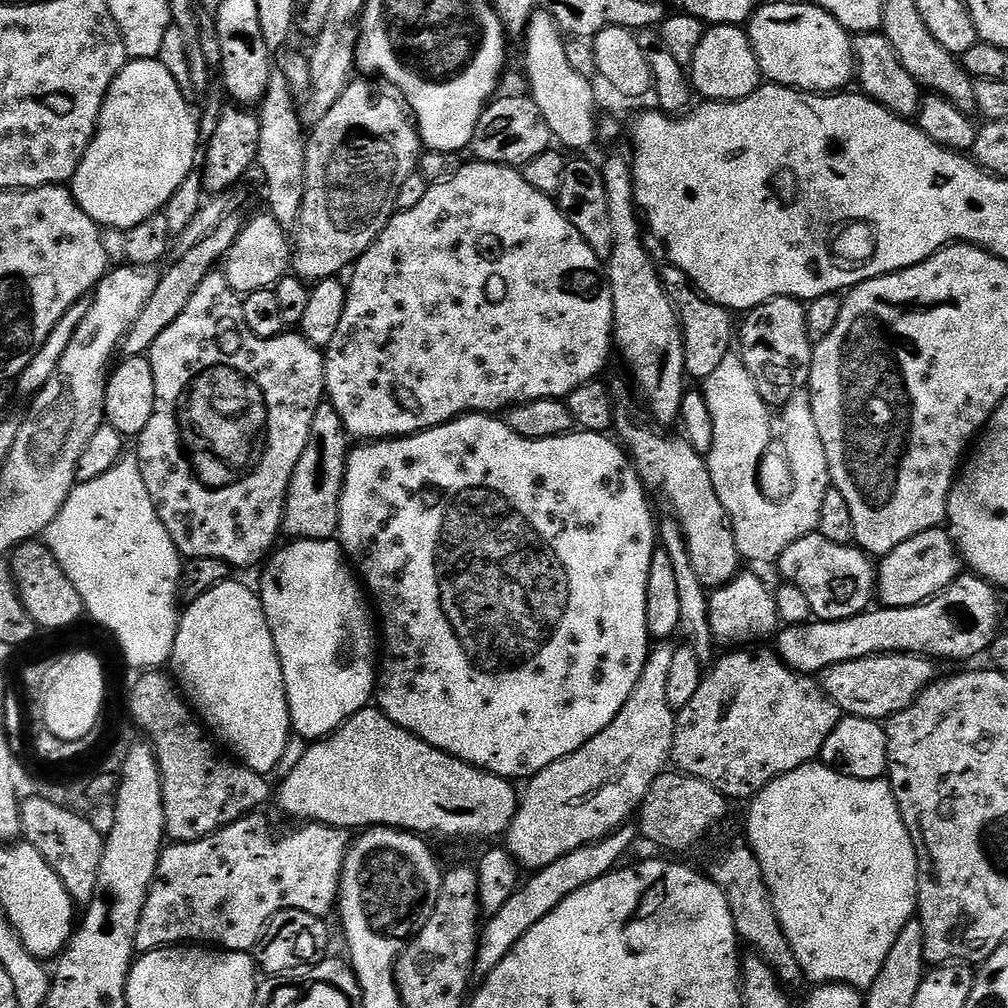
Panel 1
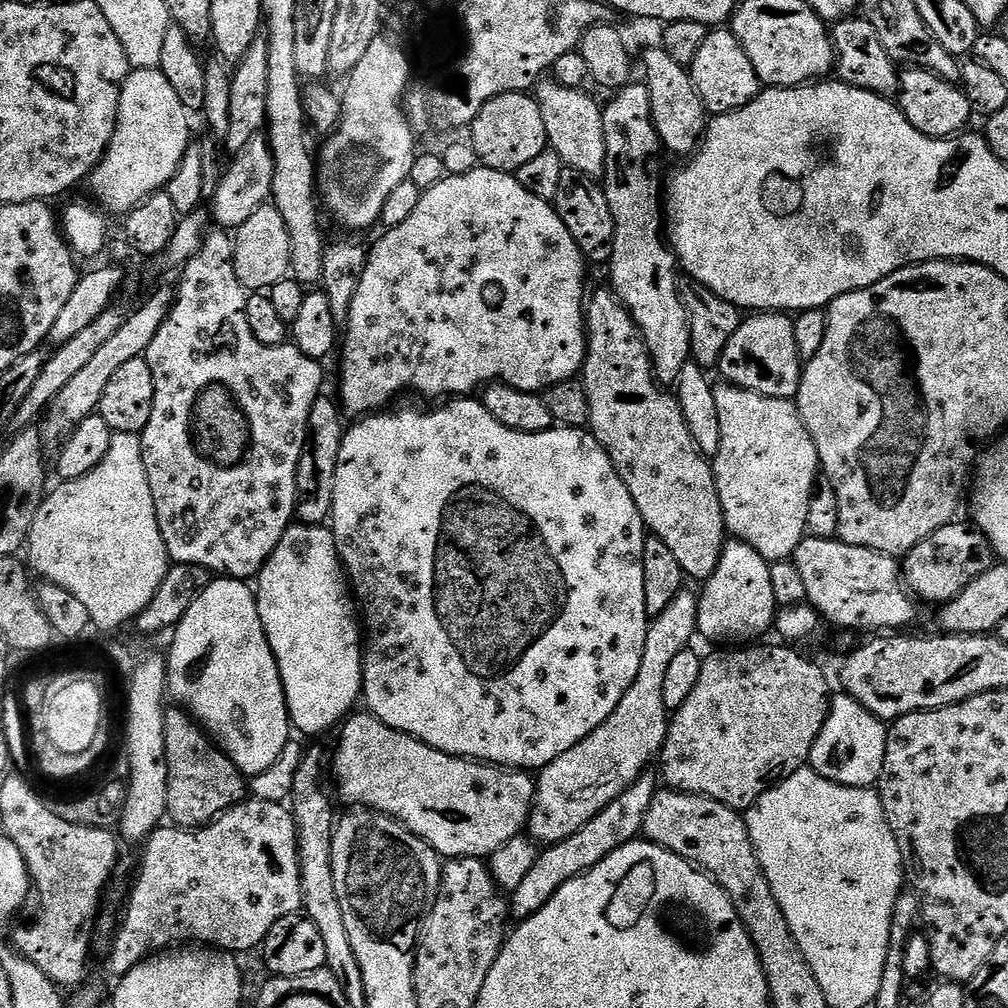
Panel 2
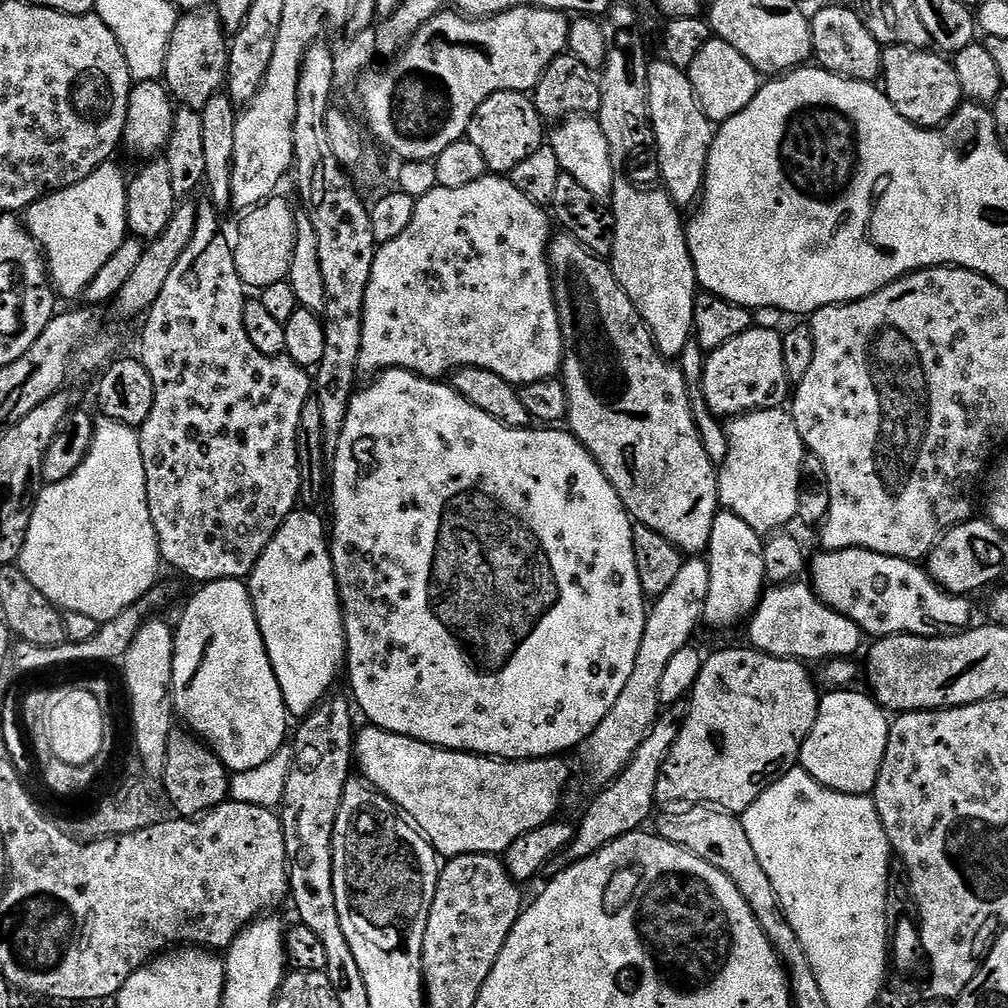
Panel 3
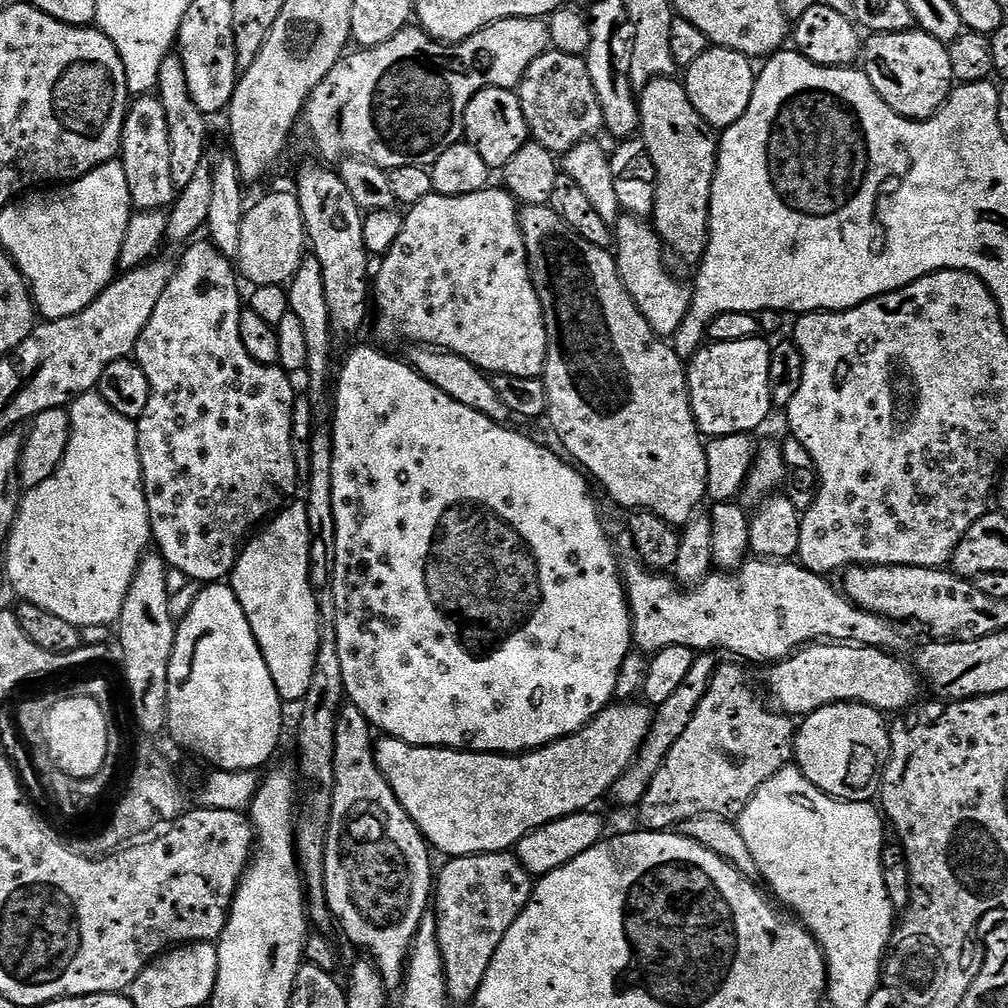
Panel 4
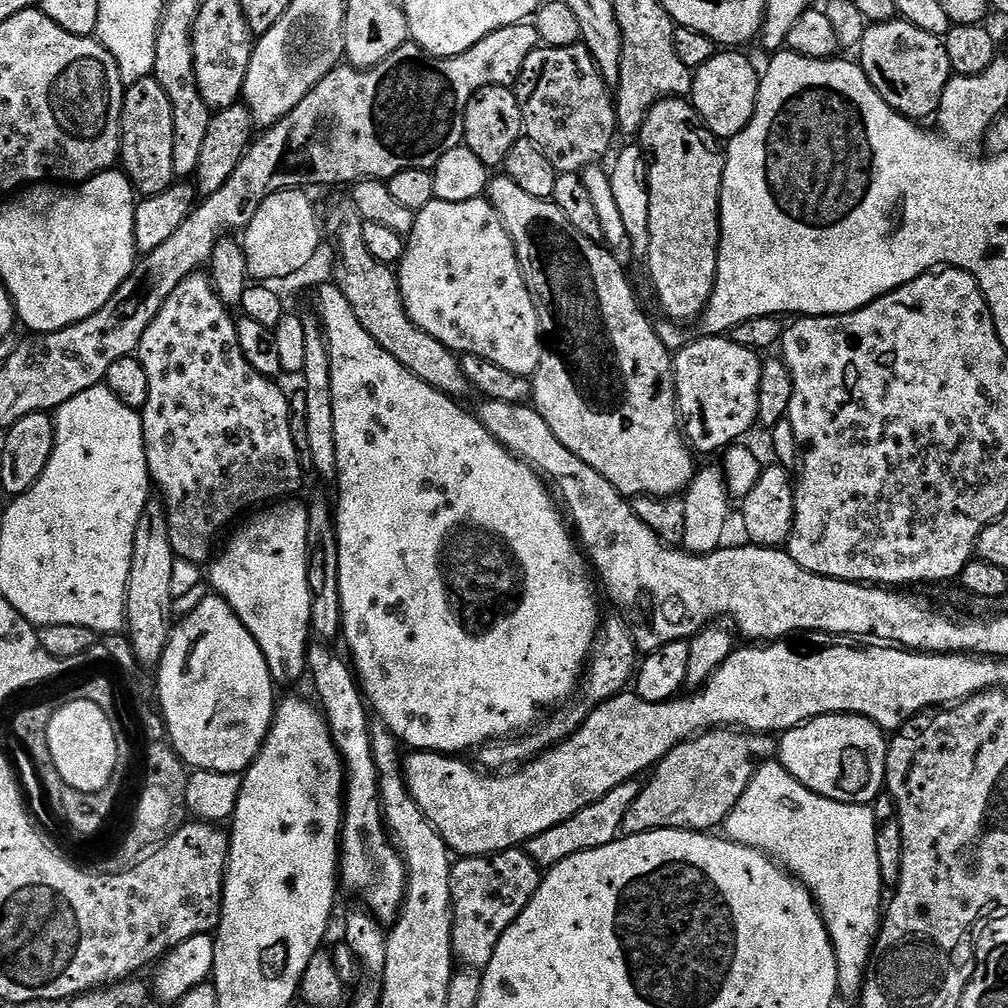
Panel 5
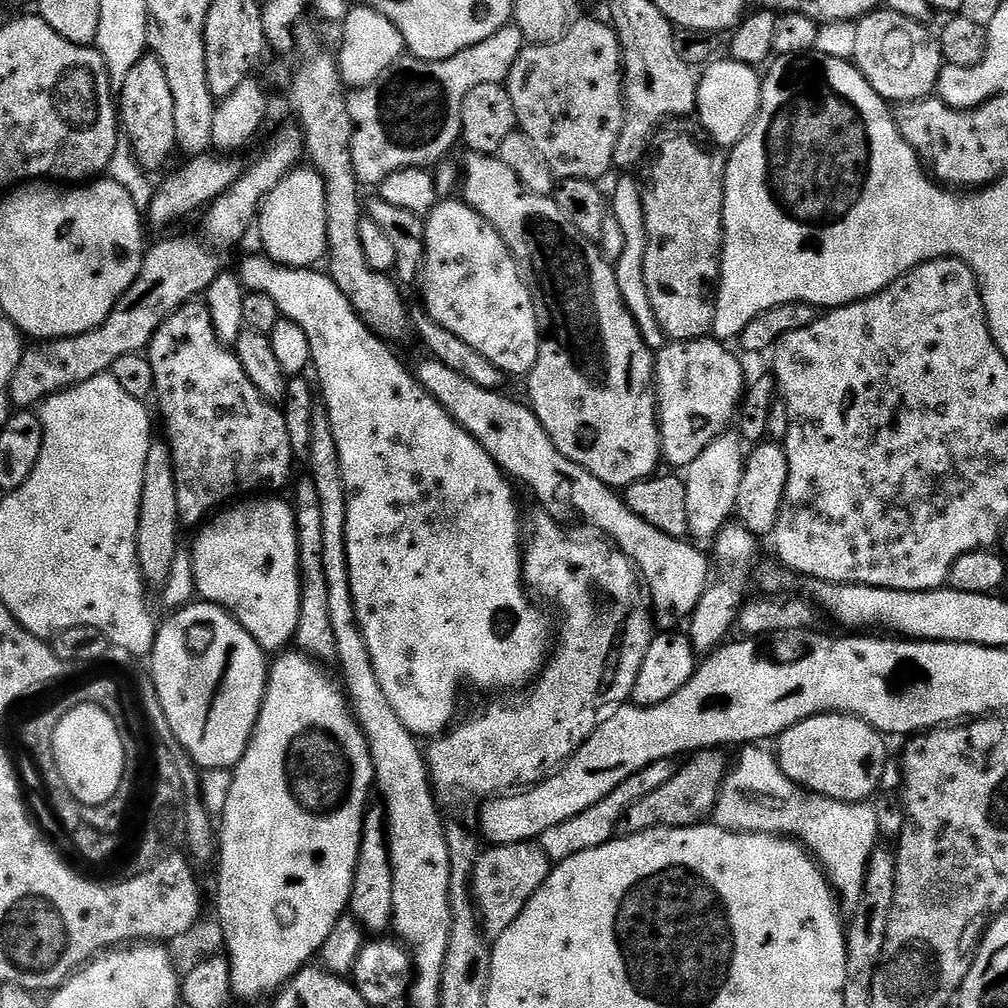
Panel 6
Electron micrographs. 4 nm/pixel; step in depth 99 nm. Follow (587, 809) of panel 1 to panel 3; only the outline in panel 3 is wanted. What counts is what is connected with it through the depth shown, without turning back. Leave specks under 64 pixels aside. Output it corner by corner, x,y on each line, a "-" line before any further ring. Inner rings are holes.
685,559
682,571
676,575
670,590
655,597
653,604
656,605
647,609
648,621
644,627
642,642
638,645
638,658
634,658
634,671
618,697
618,702
614,702
613,708
610,709
610,714
602,718
594,734
590,734
578,749
578,755
588,767
588,780
593,784
593,789
608,787
618,774
622,774
622,770
634,758
648,731
656,724
656,718
662,711
658,698
658,682
662,682
662,674
670,658
674,658
678,650
693,643
692,635
704,619
709,587
710,570
707,559

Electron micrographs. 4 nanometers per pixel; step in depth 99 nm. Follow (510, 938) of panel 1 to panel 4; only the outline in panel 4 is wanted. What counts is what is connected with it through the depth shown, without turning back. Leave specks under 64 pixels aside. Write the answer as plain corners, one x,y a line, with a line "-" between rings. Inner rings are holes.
697,654
694,658
694,666
690,666
690,671
686,673
684,681
678,685
678,690
674,690
674,694
670,698
666,698
666,702
655,705
652,714
652,728
642,742
640,755
612,787
611,799
616,799
620,804
639,805
654,774
658,774
662,762
666,762
666,754
670,754
670,746
674,746
674,742
678,742
678,738
682,738
686,726
690,726
690,718
694,718
694,710
698,710
698,702
702,702
702,698
706,698
706,690
714,678
718,663
717,657
714,657
715,655
712,654

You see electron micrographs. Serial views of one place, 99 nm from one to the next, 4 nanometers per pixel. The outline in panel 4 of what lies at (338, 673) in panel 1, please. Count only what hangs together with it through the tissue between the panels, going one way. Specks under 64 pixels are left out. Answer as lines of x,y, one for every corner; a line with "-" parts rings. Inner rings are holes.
292,502
281,508
245,543
240,550
240,557
236,559
236,565
232,567
230,586
246,614
246,622
250,622
254,638
266,658
266,666
270,666
270,678
274,678
274,686
278,686
278,694
281,700
285,702
303,701
306,690
310,690
310,678
314,678
314,662
320,645
320,601
316,589
312,587
312,579
310,578
310,521
306,519
306,506
302,502

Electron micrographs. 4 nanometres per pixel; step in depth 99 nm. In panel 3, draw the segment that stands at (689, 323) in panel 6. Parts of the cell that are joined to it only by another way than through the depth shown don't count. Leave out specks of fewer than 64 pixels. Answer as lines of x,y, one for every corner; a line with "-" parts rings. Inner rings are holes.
663,58
648,64
648,117
652,123
654,153
660,164
662,187
677,204
695,205
704,190
704,171
714,135
712,121
702,114
687,71

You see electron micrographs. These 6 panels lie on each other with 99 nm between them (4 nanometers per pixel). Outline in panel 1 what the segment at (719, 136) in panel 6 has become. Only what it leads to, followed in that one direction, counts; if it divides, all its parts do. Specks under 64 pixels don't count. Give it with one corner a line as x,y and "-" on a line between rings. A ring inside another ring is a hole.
717,24
705,31
702,42
698,42
698,51
690,65
690,83
697,93
704,95
708,102
741,100
762,83
758,58
752,49
747,31
734,24

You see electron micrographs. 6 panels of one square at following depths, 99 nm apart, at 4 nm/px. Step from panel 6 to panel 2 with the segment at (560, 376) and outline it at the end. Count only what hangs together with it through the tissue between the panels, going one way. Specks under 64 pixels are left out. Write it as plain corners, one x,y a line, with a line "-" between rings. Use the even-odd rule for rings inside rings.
604,288
593,296
591,293
586,300
588,352
584,355
582,383
590,402
587,427
606,450
610,462
614,462
614,470
618,470
622,482
626,482
626,490
630,490
638,514
642,514
645,529
666,542
689,581
705,582
718,569
726,541
724,511
709,457
698,450
675,395
656,379
648,347
634,318
624,309
616,293

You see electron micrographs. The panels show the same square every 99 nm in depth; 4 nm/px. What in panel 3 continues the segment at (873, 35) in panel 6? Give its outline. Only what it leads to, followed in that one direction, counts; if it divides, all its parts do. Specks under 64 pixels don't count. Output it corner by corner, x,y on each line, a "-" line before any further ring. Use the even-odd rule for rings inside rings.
906,46
885,47
880,75
884,93
888,95
894,110
898,110
902,118
920,128
939,128
947,124
964,100
962,86
958,86
958,74
954,74
951,59
945,58
936,50

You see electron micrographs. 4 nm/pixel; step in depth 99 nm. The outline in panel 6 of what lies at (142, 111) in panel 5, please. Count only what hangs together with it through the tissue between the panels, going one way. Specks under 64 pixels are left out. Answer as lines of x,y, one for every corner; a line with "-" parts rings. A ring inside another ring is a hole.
145,54
134,70
126,74
126,82
118,86
118,119
123,135
126,140
132,143
132,152
136,155
136,160
148,172
156,172
168,159
172,152
177,151
176,135
174,134
174,94
170,94
170,85
166,78
166,70
162,62
151,54

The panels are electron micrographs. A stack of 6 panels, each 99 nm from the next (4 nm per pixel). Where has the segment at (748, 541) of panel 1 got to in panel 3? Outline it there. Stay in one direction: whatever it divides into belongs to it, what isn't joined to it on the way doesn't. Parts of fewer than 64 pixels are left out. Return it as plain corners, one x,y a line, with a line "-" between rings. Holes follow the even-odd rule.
763,408
757,412
741,412
727,421
728,449
726,462
718,468
718,494
720,506
725,512
733,512
738,518
761,534
776,534
798,514
798,490
802,478
802,462
806,449
798,434
798,426
792,421
791,411
779,408

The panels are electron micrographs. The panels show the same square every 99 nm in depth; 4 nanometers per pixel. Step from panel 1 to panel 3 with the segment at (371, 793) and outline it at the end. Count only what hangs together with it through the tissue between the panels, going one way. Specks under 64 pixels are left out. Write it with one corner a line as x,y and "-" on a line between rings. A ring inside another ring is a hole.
364,726
364,729
357,731
354,736
354,764
359,775
368,780
383,796
388,796
390,802
396,805
397,809
415,827
421,836
431,844
432,849
441,857
451,858
454,856
465,856
466,854
503,854
515,840
522,838
530,830
538,830
541,826
549,823
552,816
560,808
560,799
564,796
564,787
568,784
568,764
564,758
545,758
542,760
497,760
495,756
473,756
470,752
452,752
449,748
436,748
426,742
418,742
409,736
387,732
381,728

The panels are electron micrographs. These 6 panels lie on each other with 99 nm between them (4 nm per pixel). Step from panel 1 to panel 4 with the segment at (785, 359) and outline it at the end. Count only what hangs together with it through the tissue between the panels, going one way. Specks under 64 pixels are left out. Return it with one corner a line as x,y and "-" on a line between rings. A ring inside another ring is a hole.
751,336
738,342
708,342
687,361
688,389
692,413
701,433
708,438
744,436
764,424
764,419
774,412
770,386
770,354
773,345
760,336

